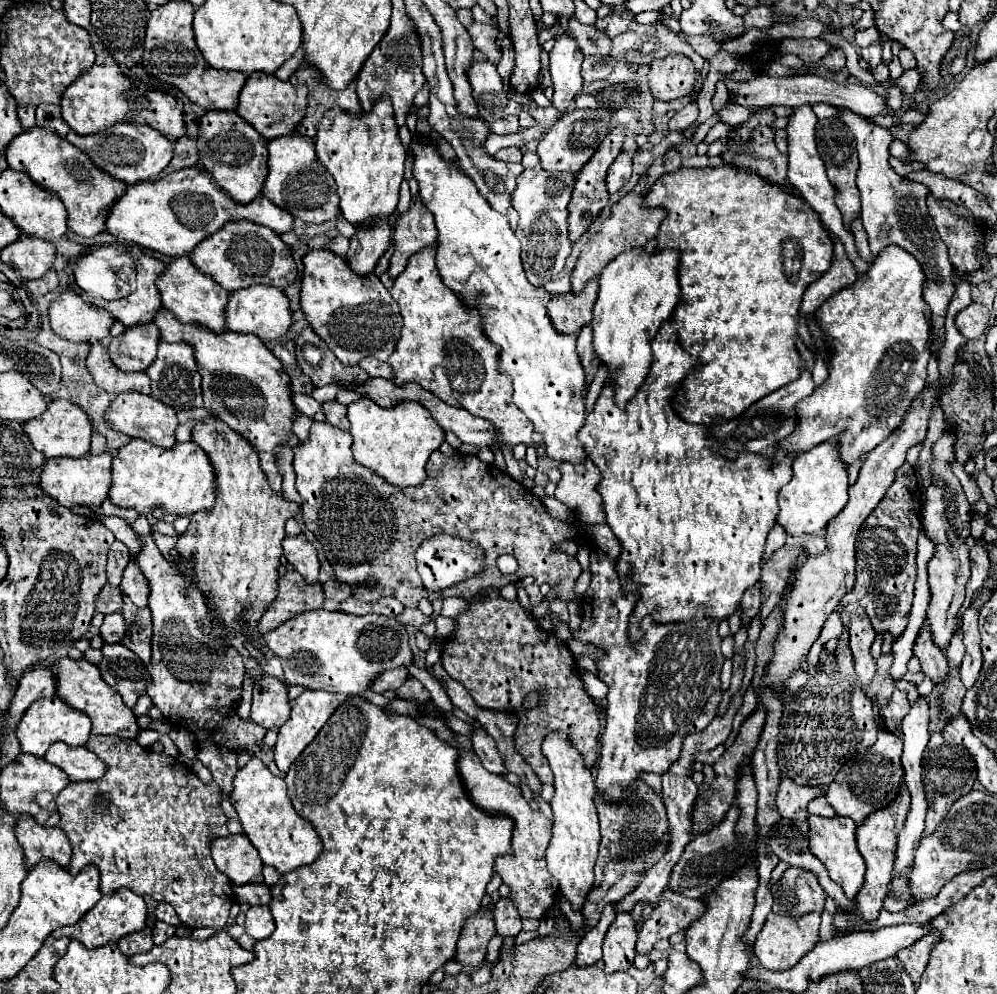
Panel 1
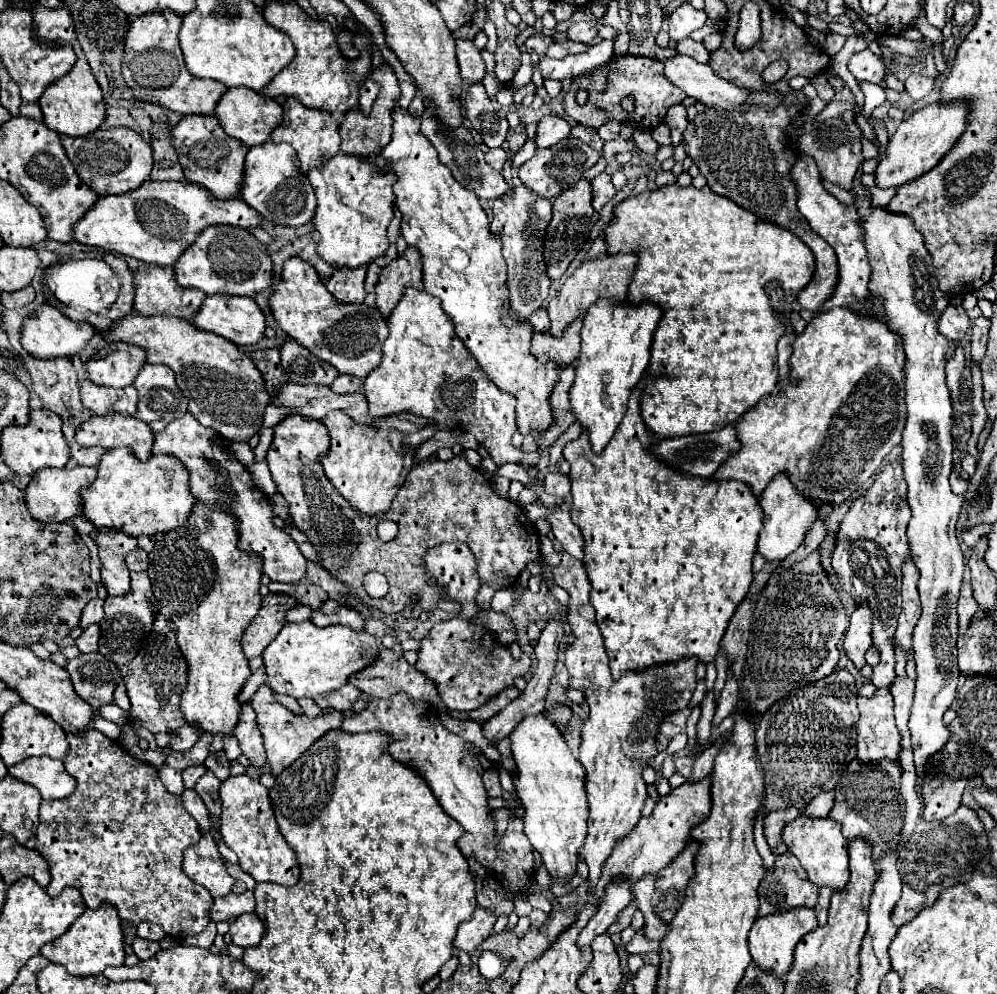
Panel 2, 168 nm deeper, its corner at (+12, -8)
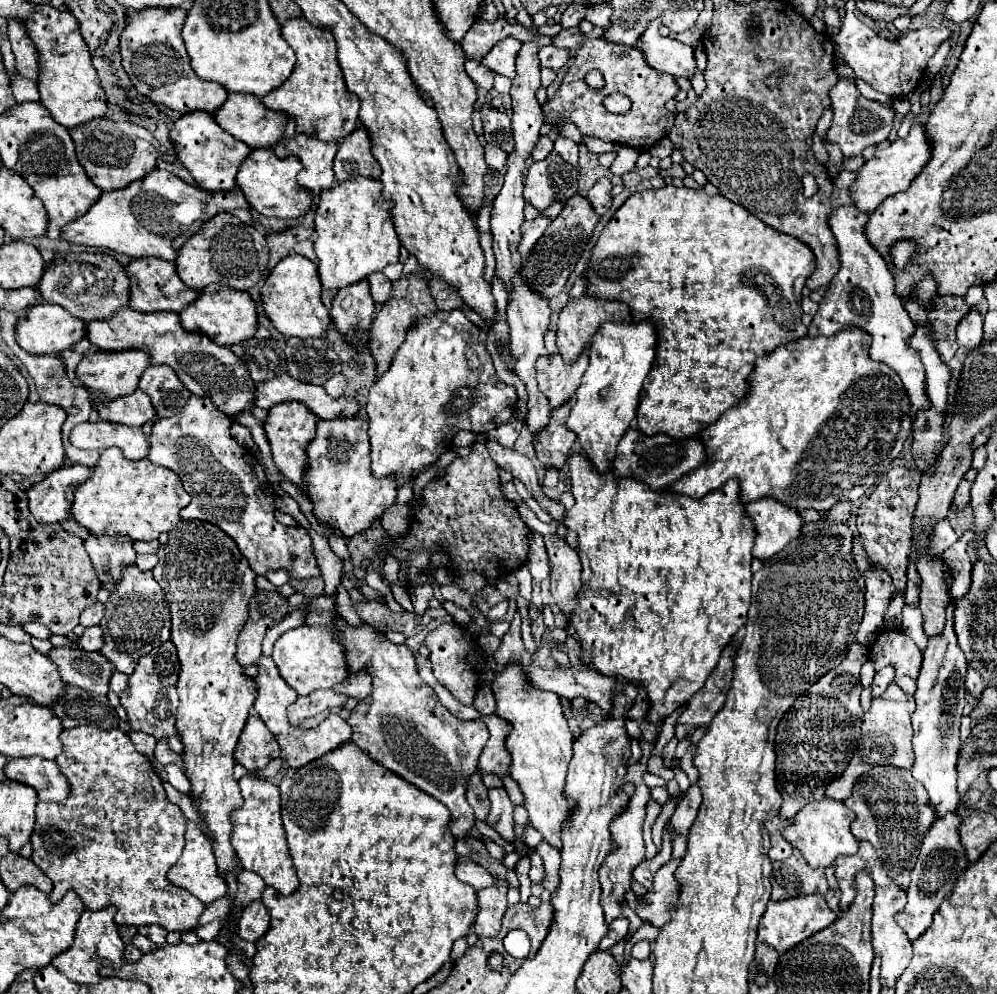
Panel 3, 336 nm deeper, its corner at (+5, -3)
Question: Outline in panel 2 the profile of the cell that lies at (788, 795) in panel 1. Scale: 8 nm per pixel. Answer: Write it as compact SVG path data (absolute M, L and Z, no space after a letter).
M791 807L791 809L783 809L783 811L771 811L765 817L765 837L767 837L767 843L775 855L781 855L787 851L787 847L781 841L781 831L797 815L799 815L799 811Z

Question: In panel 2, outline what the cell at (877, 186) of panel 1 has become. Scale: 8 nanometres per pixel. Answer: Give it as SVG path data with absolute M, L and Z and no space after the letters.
M855 187L855 199L859 207L859 215L865 219L865 245L867 245L867 255L869 263L873 267L873 277L869 281L869 289L877 295L883 297L883 307L887 311L887 327L897 333L903 339L903 349L905 349L905 403L907 403L907 421L903 429L903 471L905 471L905 481L907 481L907 501L913 511L913 517L907 527L907 537L909 537L909 547L913 549L913 559L917 559L917 569L921 573L919 577L919 597L921 597L921 619L915 625L913 631L913 651L915 651L915 661L917 661L917 679L915 679L915 699L911 705L911 715L909 715L909 733L911 733L911 747L915 755L915 767L917 767L917 777L923 779L929 771L929 761L931 757L941 751L951 733L943 725L943 715L951 707L957 695L957 681L959 681L959 667L957 667L957 599L959 599L959 589L963 581L963 553L957 541L955 533L955 523L959 517L959 509L963 503L963 495L955 495L949 487L949 473L953 467L953 435L951 435L951 423L953 423L953 405L949 397L949 389L945 383L945 353L949 347L949 341L939 335L937 331L937 321L943 315L945 307L951 303L951 299L937 287L935 271L933 271L933 259L929 251L925 249L925 243L921 239L921 233L913 227L913 221L905 215L893 215L889 211L883 211L883 207L875 209L869 203L867 189L865 187Z

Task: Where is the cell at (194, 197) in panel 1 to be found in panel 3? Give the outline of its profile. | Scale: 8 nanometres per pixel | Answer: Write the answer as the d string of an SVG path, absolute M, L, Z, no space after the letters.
M154 170L146 178L132 182L122 190L102 192L98 202L78 220L62 228L62 238L74 244L108 248L132 258L154 256L162 260L176 260L178 250L194 236L194 222L208 222L220 212L244 208L250 210L248 200L236 186L230 192L208 192L200 186L186 184L166 170Z

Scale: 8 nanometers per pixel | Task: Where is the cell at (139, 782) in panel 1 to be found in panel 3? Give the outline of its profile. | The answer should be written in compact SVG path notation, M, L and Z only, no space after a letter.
M84 724L64 730L60 740L64 748L56 762L68 778L72 792L64 804L38 802L32 832L32 860L54 884L50 900L58 902L68 890L74 890L88 910L102 910L110 904L118 906L116 924L158 924L168 932L192 930L206 904L194 898L194 894L172 886L166 878L170 866L180 858L180 850L184 850L186 816L176 804L168 802L152 762L132 750L132 740L120 728L100 730Z

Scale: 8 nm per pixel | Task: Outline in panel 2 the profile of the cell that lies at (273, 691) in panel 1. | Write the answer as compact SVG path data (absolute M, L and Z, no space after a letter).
M249 703L243 705L241 709L241 723L237 723L237 731L233 731L233 735L239 741L239 747L243 751L243 755L249 759L251 767L263 767L267 757L265 757L265 749L263 749L263 739L253 715L253 709L249 707Z

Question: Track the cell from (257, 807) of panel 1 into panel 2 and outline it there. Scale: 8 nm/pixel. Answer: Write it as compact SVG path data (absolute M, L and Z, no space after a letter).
M249 775L229 777L221 783L221 835L223 841L235 855L239 857L239 865L245 873L249 873L257 883L279 883L291 887L299 879L297 859L293 849L285 843L279 833L269 791Z

